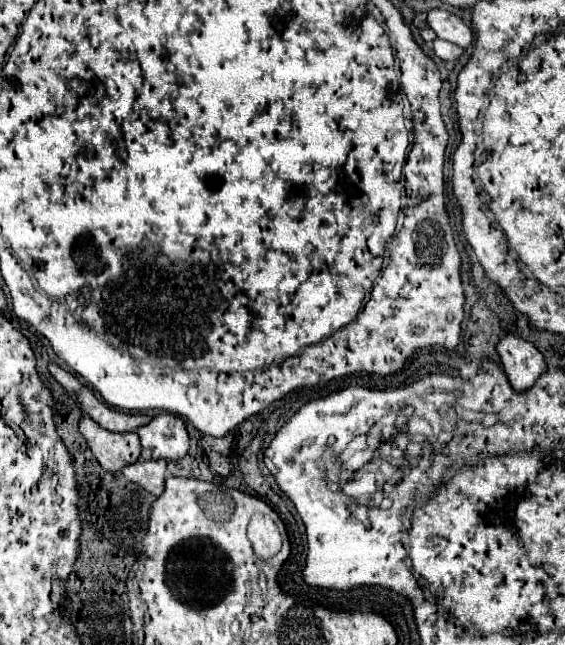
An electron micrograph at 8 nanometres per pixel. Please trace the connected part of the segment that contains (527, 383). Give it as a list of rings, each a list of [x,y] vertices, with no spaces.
[[[506,334],[498,346],[496,346],[504,372],[508,374],[510,384],[516,390],[526,390],[530,388],[538,376],[546,370],[544,356],[538,352],[538,348],[514,334]]]

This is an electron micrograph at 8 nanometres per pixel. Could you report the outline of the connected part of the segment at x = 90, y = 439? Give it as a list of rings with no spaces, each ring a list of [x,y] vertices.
[[[82,416],[80,432],[100,466],[108,472],[120,472],[124,466],[130,466],[130,462],[136,462],[140,456],[140,440],[134,432],[108,432],[88,416]]]

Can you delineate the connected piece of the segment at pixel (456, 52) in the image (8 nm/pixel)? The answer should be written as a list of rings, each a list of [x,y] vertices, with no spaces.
[[[436,38],[436,40],[434,40],[434,52],[436,52],[436,56],[442,58],[442,60],[458,60],[458,58],[462,56],[464,48],[460,48],[460,46],[456,46],[456,44],[450,44],[450,42],[446,42],[446,40]]]

